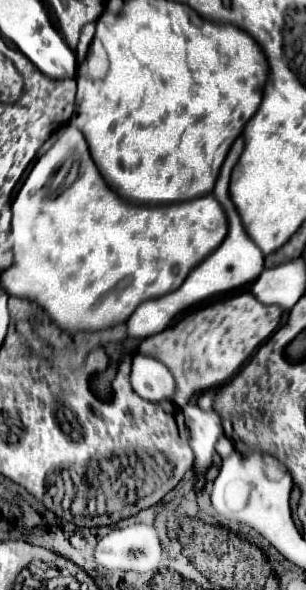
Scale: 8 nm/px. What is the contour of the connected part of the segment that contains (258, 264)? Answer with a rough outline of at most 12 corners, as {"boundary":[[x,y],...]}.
{"boundary":[[226,157],[214,197],[228,235],[178,291],[144,301],[126,321],[128,337],[164,331],[184,309],[240,289],[264,271],[230,199]]}

